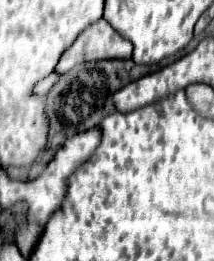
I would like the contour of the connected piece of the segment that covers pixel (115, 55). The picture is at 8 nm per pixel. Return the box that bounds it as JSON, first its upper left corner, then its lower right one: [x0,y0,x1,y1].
[56,19,132,73]

